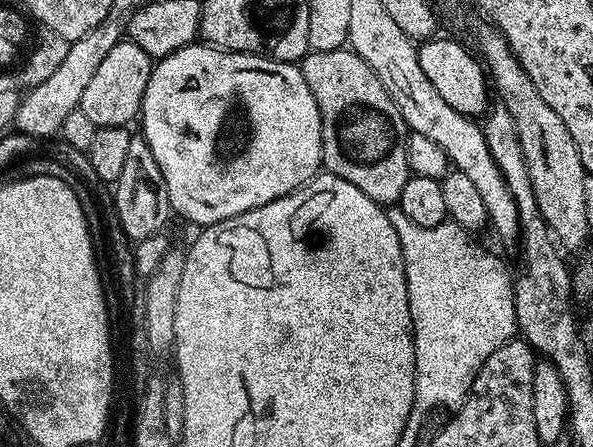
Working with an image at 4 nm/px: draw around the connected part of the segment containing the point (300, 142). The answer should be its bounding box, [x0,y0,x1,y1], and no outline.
[139,43,322,227]

